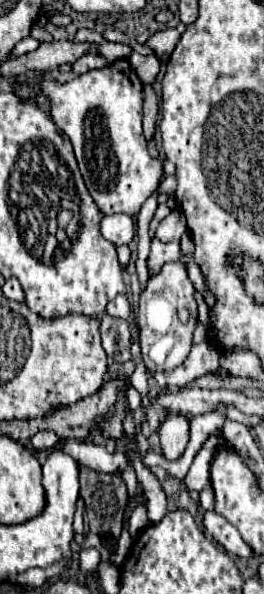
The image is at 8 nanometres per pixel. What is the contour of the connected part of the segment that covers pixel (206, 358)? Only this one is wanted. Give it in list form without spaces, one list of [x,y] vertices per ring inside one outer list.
[[[202,342],[192,348],[190,356],[186,358],[186,362],[180,368],[171,372],[155,373],[154,379],[162,388],[166,388],[166,386],[180,386],[182,388],[200,376],[218,374],[218,370],[220,370],[220,366],[216,362],[214,348],[206,342]]]

